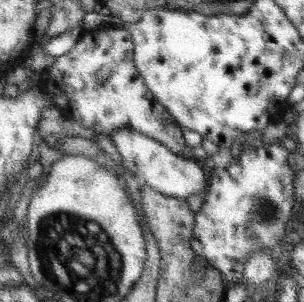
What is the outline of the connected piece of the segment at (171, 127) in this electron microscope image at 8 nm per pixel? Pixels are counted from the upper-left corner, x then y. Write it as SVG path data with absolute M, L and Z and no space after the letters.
M123 27L84 31L73 49L61 57L44 73L44 82L38 84L57 109L68 120L95 133L109 134L125 128L145 134L163 143L175 154L185 148L182 128L171 113L145 87L134 64L134 42Z

